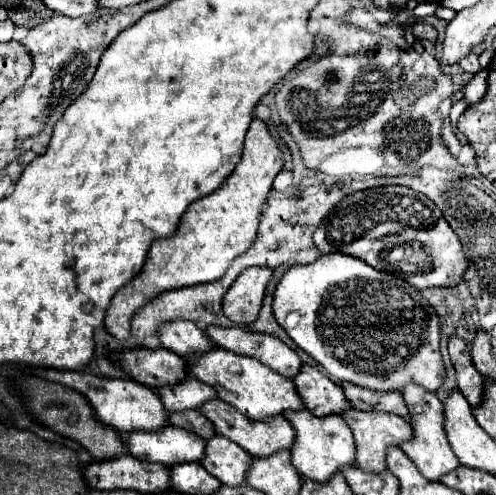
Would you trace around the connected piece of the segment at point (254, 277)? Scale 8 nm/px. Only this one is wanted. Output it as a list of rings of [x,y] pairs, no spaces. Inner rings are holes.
[[[248,268],[228,288],[222,298],[224,316],[236,324],[252,324],[260,312],[266,284],[270,282],[270,268]]]

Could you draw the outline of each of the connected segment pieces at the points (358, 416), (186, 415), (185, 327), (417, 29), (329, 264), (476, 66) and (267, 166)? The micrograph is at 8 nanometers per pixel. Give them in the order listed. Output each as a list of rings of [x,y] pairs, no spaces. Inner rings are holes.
[[[346,408],[340,416],[344,418],[344,422],[350,426],[354,434],[354,440],[356,440],[356,460],[354,462],[364,472],[380,474],[382,470],[386,470],[386,464],[384,464],[386,448],[392,444],[400,446],[404,440],[408,440],[408,436],[412,436],[410,424],[392,412],[366,412],[366,410],[356,410],[356,408]]]
[[[184,410],[184,412],[172,412],[168,414],[168,422],[172,426],[178,426],[178,428],[184,428],[184,430],[190,430],[194,434],[198,434],[200,438],[204,440],[210,440],[214,432],[212,428],[212,422],[208,418],[202,416],[200,410]]]
[[[188,320],[164,322],[158,330],[158,338],[162,348],[172,350],[178,356],[208,352],[210,348],[214,348],[212,340],[208,340],[206,334],[200,328],[196,328],[194,322]]]
[[[414,23],[409,25],[409,27],[417,39],[419,37],[420,40],[428,40],[430,42],[437,41],[438,33],[434,30],[434,26],[428,26],[428,24],[424,23]]]
[[[330,252],[312,264],[290,266],[276,286],[272,310],[286,334],[310,354],[334,382],[348,380],[364,388],[380,390],[400,390],[404,384],[414,382],[434,392],[446,376],[440,356],[440,322],[428,300],[406,280],[380,272],[352,256]]]
[[[468,54],[468,56],[464,56],[460,62],[458,62],[458,66],[464,70],[464,72],[470,72],[470,74],[476,74],[478,70],[480,70],[480,62],[478,62],[478,56],[476,54]]]
[[[254,118],[246,134],[242,160],[238,162],[232,176],[228,176],[228,180],[224,180],[224,184],[220,184],[216,192],[192,202],[172,236],[152,242],[138,276],[134,276],[130,284],[122,286],[114,294],[106,310],[106,330],[112,336],[124,340],[130,336],[130,320],[134,312],[148,300],[154,300],[156,294],[218,280],[226,272],[230,262],[240,256],[240,252],[246,252],[256,240],[258,216],[282,166],[284,154],[280,146],[270,136],[266,122]]]

